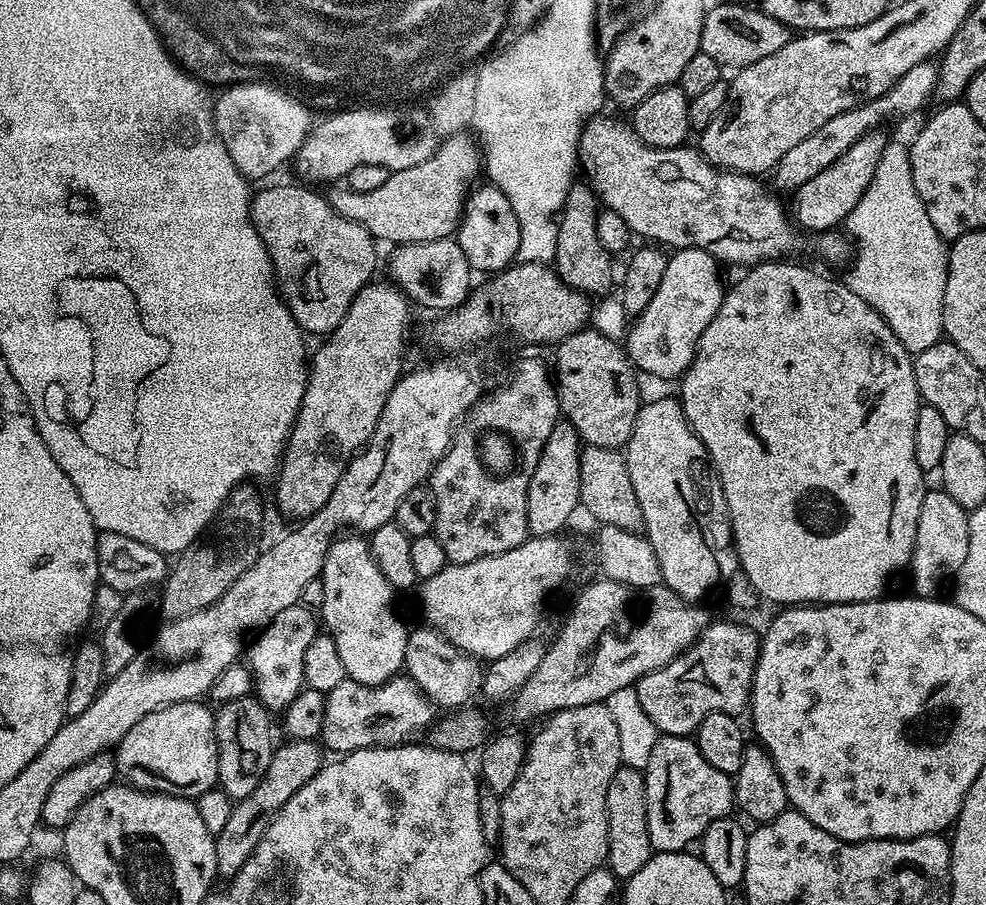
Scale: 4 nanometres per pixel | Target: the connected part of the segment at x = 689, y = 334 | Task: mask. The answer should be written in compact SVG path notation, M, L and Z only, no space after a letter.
M678 248L668 256L666 274L662 274L662 283L658 286L654 298L650 298L650 306L642 310L639 316L631 321L632 329L628 332L626 351L632 367L648 376L657 376L660 380L679 381L685 370L691 366L696 353L698 338L702 338L702 330L710 326L714 314L718 314L718 306L722 306L726 283L720 277L721 265L716 257L706 254L706 250L697 248Z

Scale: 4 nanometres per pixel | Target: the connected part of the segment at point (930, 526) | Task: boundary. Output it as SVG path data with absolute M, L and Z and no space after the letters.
M943 490L925 491L922 498L922 510L918 510L918 530L914 538L912 551L911 591L918 596L935 597L944 584L955 577L956 571L962 566L966 558L966 550L970 546L970 526L968 525L969 509L958 506L950 494Z

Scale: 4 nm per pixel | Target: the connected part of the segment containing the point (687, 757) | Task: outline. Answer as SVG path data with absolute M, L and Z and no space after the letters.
M657 735L654 742L654 750L650 750L650 762L646 762L646 766L642 769L644 781L646 782L646 826L650 830L650 842L656 852L683 852L689 847L691 840L699 841L704 831L716 819L727 817L734 808L734 797L732 794L733 777L722 774L722 770L714 770L714 766L710 766L710 762L706 762L706 758L702 758L702 750L698 750L695 739L686 736L666 736Z

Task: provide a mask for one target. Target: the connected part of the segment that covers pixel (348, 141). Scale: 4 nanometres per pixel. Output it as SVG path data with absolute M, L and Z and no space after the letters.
M359 107L349 110L337 110L331 114L325 115L324 120L315 125L312 131L308 133L306 139L302 142L302 146L296 151L294 157L294 165L296 164L296 172L305 181L308 180L332 180L328 182L336 182L339 178L347 178L350 174L350 170L354 170L354 166L386 166L386 170L389 172L397 172L398 170L410 170L410 166L418 166L418 162L426 162L426 158L430 158L436 152L438 147L438 135L434 130L434 126L431 124L431 120L420 116L420 113L409 112L409 113L374 113L374 112L364 112Z

